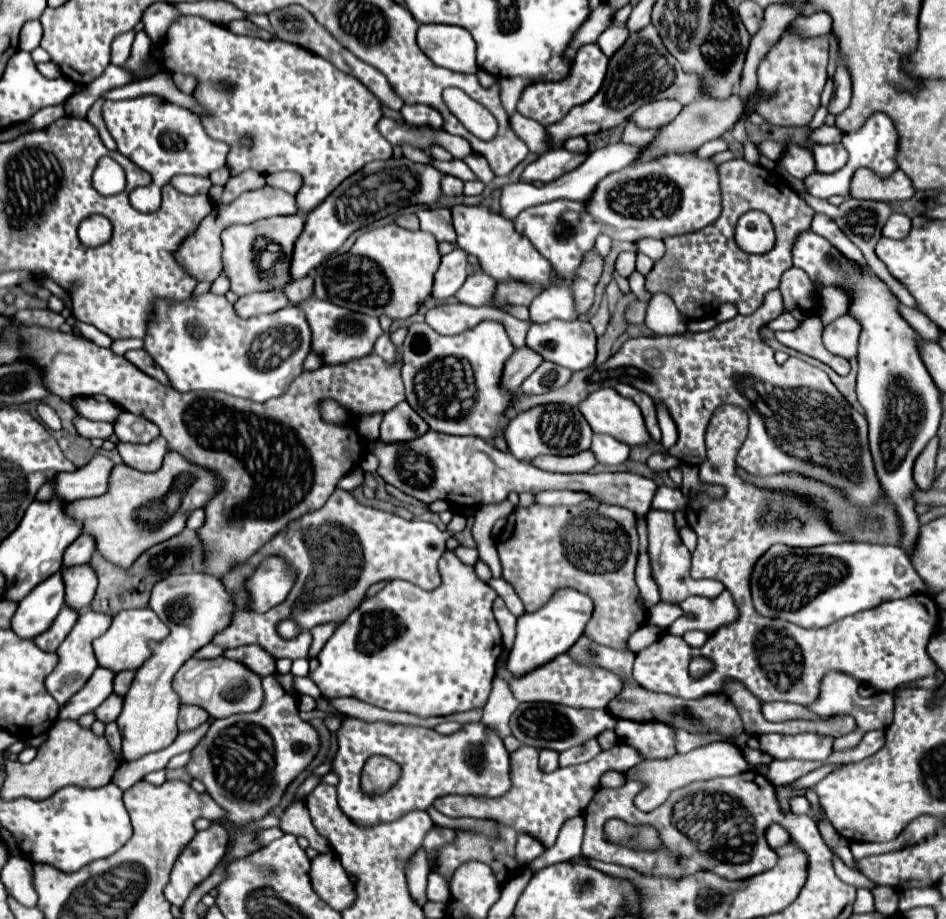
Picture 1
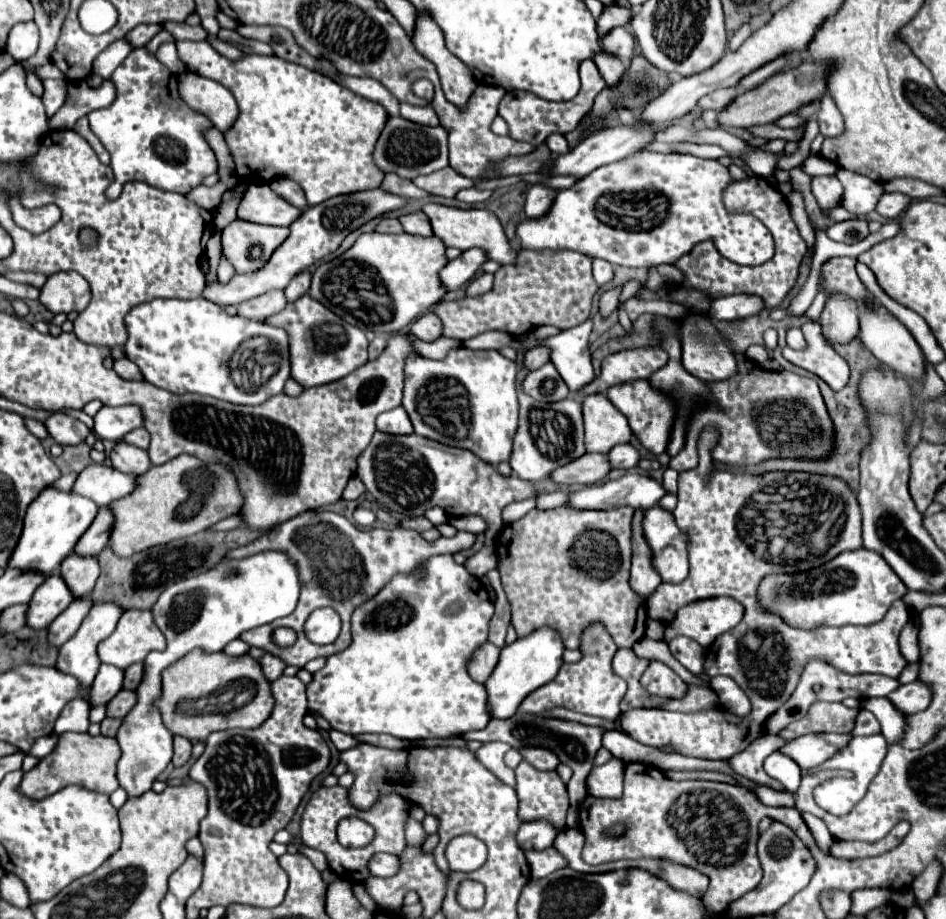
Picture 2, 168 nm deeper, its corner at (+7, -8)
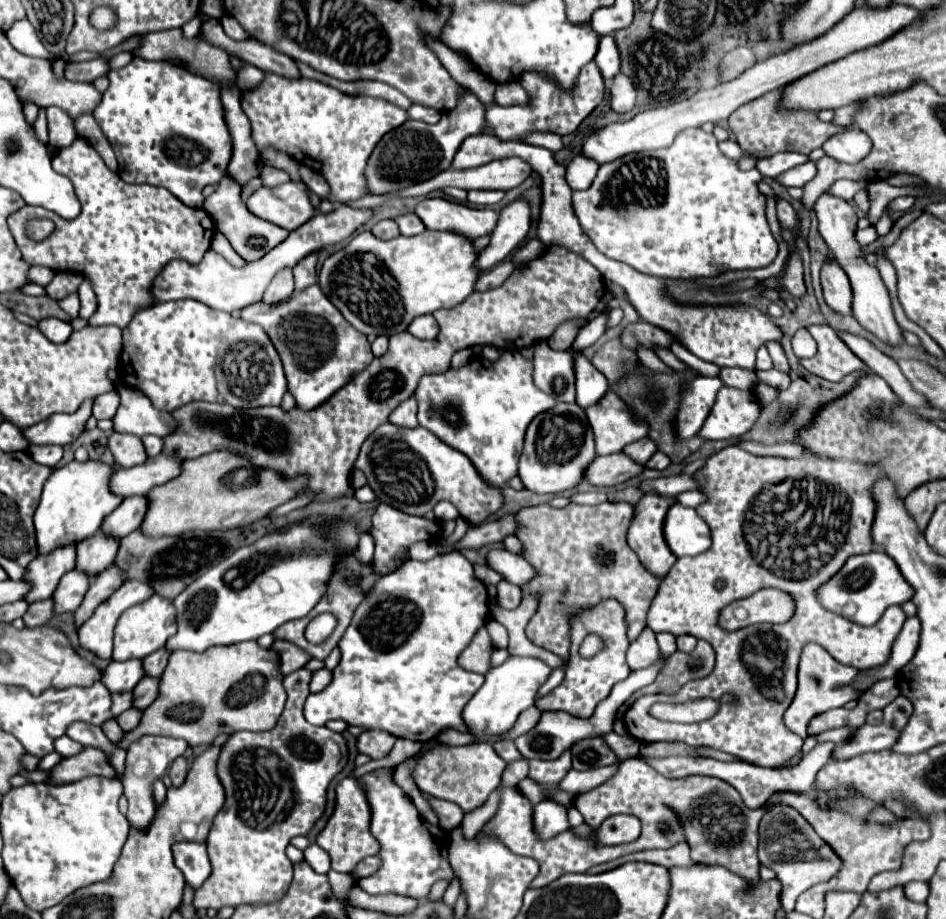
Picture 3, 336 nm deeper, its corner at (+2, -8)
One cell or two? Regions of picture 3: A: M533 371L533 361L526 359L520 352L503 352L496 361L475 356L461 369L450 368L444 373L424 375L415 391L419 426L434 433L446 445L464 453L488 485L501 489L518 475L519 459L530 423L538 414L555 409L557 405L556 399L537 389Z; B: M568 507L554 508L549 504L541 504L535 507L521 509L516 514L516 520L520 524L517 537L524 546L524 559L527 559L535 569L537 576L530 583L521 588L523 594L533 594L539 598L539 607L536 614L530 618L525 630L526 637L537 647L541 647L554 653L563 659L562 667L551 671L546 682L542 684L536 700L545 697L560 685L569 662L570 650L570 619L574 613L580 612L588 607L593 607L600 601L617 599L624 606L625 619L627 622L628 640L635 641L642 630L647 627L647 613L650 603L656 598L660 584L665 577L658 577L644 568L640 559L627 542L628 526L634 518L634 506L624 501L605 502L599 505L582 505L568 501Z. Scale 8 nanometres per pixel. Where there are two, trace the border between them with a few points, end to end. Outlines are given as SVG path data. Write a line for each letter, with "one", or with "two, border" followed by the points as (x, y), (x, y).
A: one
B: one

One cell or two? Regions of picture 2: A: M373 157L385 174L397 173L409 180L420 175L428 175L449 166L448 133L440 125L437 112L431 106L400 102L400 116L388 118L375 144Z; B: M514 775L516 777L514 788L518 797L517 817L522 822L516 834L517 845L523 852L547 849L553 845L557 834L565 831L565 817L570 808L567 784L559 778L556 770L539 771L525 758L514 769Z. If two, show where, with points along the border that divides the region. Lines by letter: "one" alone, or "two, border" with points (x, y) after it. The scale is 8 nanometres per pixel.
A: two, border (400, 116), (419, 124), (439, 124)
B: two, border (522, 822), (546, 820), (558, 832)

